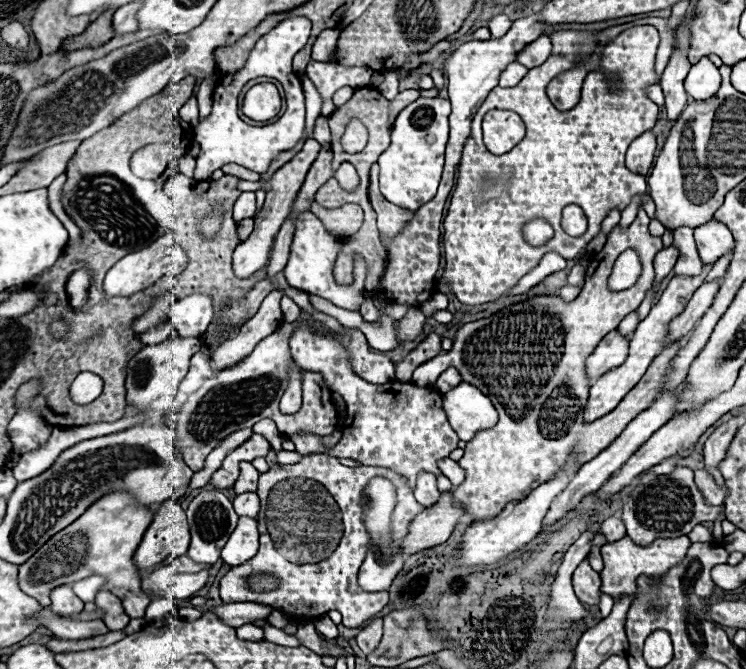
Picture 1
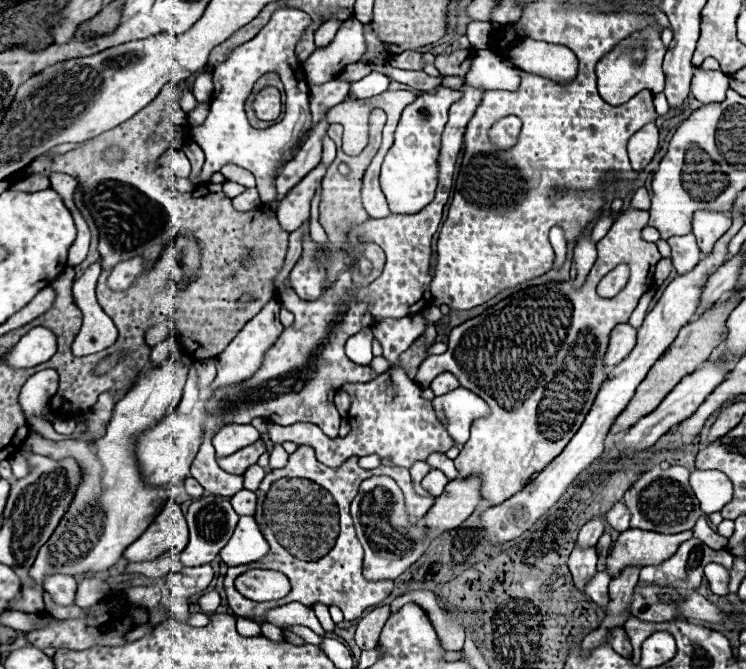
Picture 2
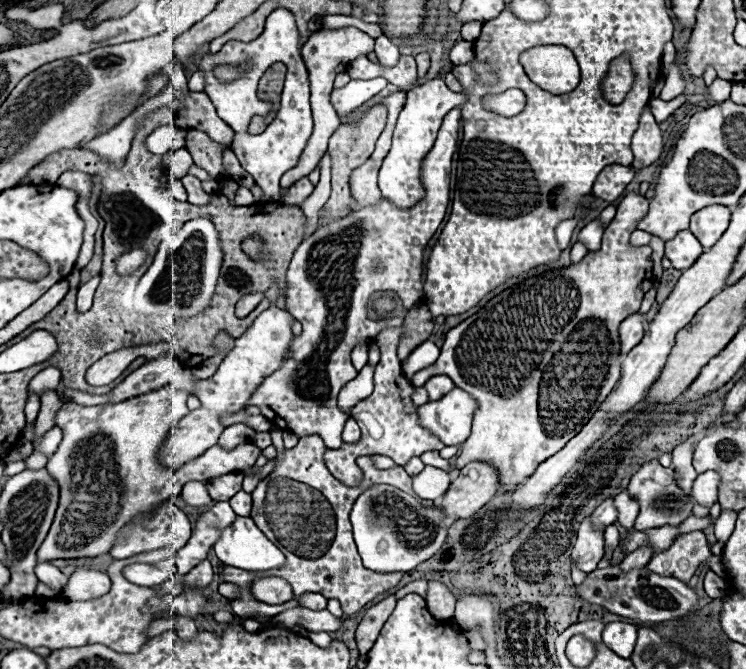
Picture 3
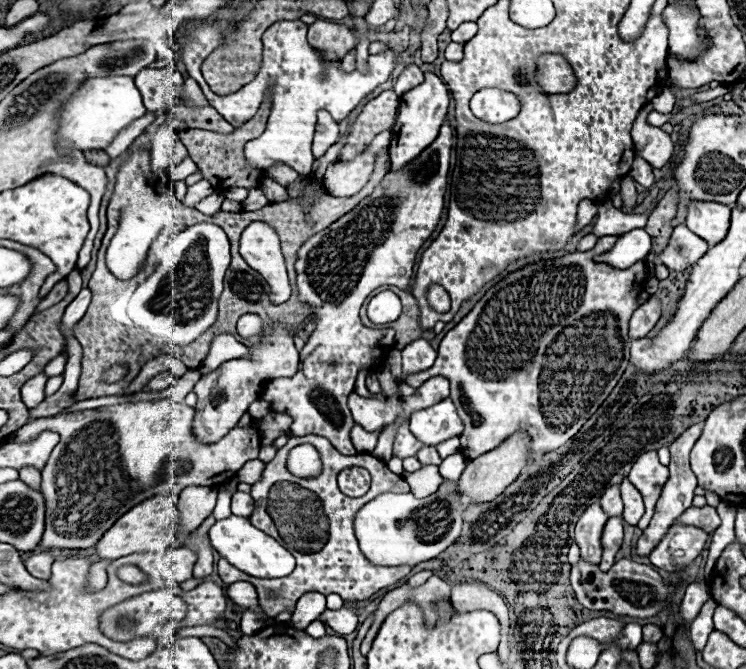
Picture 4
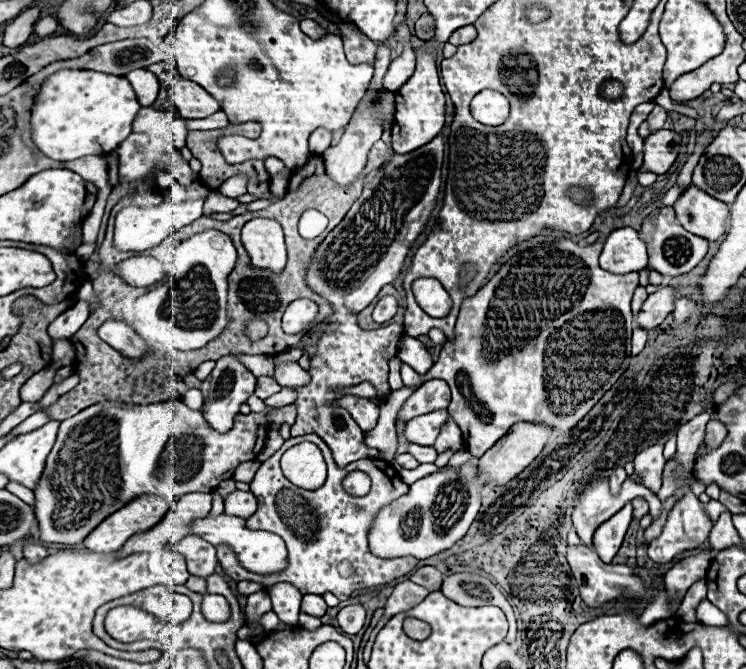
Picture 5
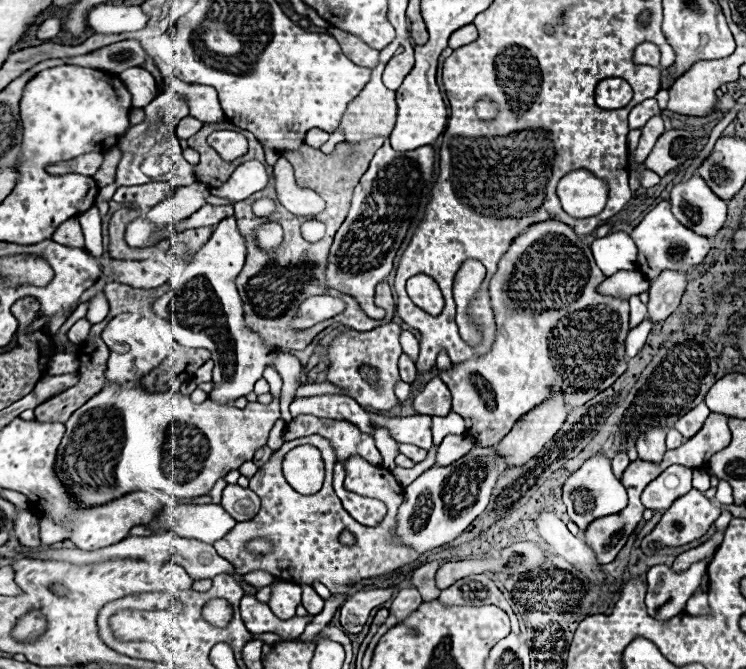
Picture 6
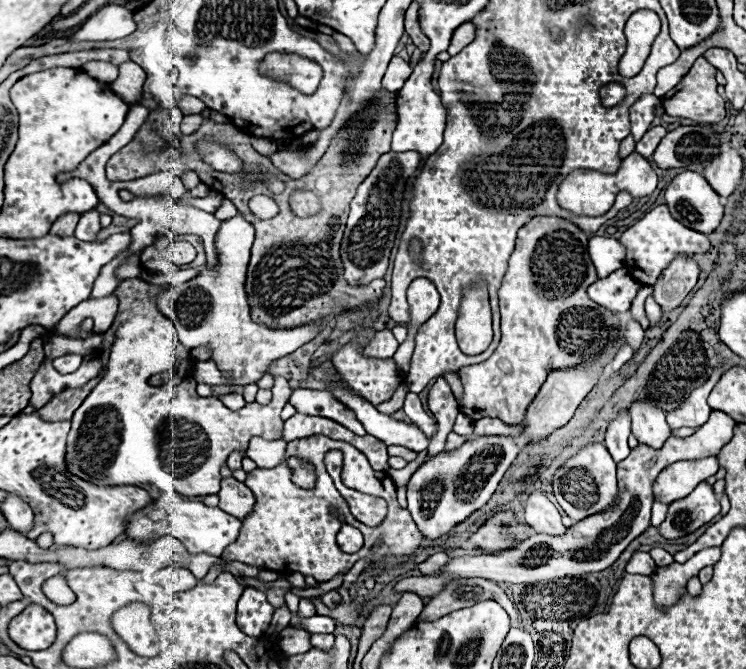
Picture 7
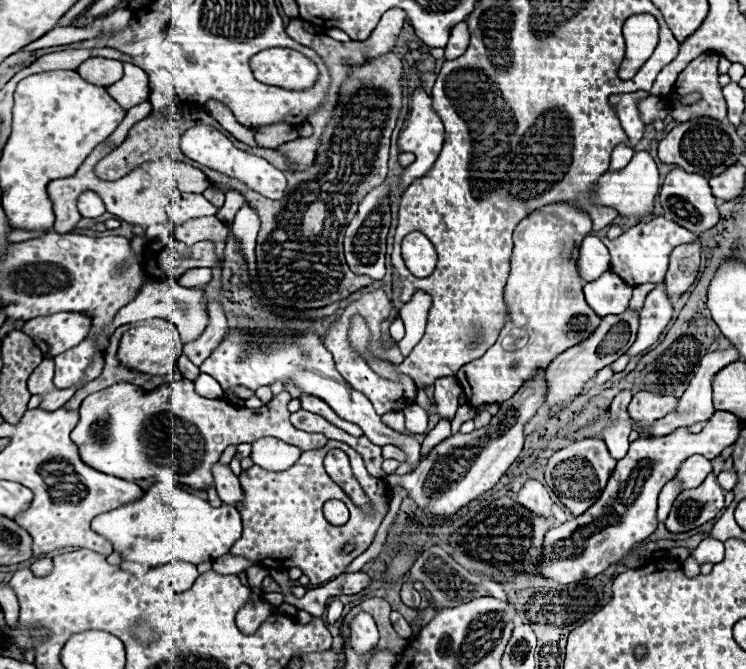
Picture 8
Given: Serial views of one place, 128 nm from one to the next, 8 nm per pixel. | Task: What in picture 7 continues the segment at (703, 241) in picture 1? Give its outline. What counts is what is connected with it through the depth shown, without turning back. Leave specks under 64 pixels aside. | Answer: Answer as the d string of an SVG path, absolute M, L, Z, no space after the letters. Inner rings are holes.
M692 170L678 174L668 184L666 204L678 222L704 234L714 232L724 216L720 196L702 174Z

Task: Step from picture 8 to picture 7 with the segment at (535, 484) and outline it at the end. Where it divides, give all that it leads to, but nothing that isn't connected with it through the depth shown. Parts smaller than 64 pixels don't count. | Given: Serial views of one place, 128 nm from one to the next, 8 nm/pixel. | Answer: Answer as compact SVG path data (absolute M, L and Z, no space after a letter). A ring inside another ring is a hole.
M532 492L526 500L526 524L532 526L538 534L544 532L548 536L564 536L566 532L556 506L542 492Z

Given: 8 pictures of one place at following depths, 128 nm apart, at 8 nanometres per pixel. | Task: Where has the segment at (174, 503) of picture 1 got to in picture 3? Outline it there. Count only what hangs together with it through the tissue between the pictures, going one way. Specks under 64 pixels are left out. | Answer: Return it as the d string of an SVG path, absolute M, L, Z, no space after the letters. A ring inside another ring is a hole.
M166 502L162 504L158 510L154 510L150 516L138 518L132 524L128 524L120 534L118 534L118 542L116 546L110 550L110 556L114 560L122 560L122 558L130 558L136 554L144 554L144 552L152 552L158 548L173 548L180 550L188 542L192 533L192 526L188 516L174 504L174 502Z

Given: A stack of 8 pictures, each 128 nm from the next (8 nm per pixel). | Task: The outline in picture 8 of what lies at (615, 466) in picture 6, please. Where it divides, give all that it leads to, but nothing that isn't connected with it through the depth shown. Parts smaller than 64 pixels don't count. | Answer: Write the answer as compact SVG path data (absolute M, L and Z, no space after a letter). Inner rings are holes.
M622 390L614 400L612 400L612 406L610 406L610 414L612 414L612 420L610 424L604 428L604 434L602 434L602 440L606 442L610 454L620 460L626 456L628 452L628 436L632 432L632 422L630 422L630 416L628 416L628 404L632 400L632 392L630 390Z

